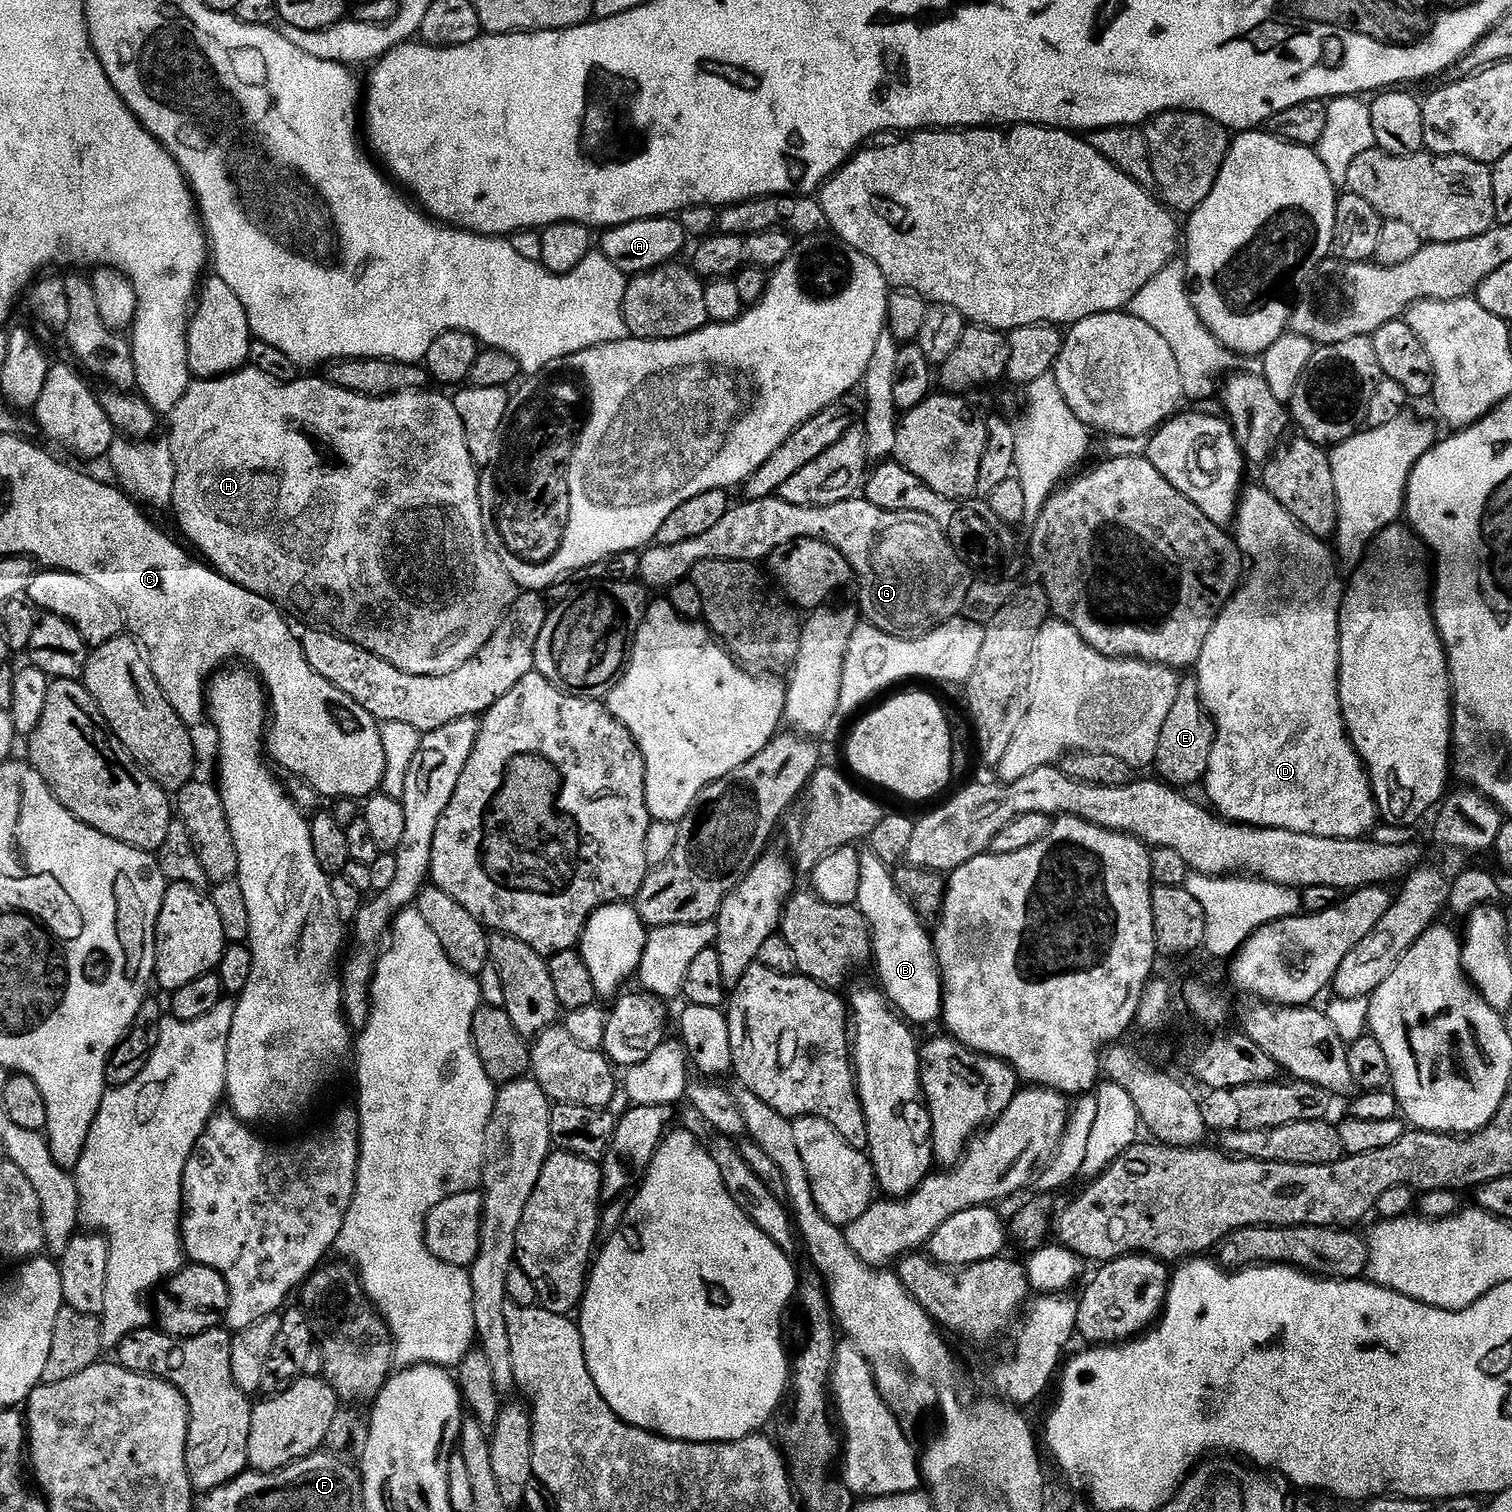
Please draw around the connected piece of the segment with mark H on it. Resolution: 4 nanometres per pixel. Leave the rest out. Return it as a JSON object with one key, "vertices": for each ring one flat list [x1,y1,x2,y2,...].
{"vertices":[[245,366,240,371,230,376,220,376,217,380,196,380,189,383,182,402,178,402,176,409,171,412,170,420,172,420,170,447,174,458,174,470,176,471,174,474,174,498,172,499,170,512,171,515,176,515,176,524,180,527,181,534,189,540,187,543,217,572,221,572,226,579,233,580,238,586,245,588,247,592,252,592,255,596,259,596,261,600,269,605,275,606,285,613,288,611,292,616,308,616,312,612,311,623,313,625,340,636,343,640,348,640,352,644,356,644,362,650,366,650,370,654,390,662,390,666,394,666,406,674,445,676,454,670,458,670,458,666,462,666,467,660,474,658,474,654,478,654,478,650,482,650,482,646,486,646,486,642,496,633,496,627,499,626,500,621,508,615,512,605,516,603,518,599,518,584,514,579,513,573,509,572,507,563,500,560,498,554,494,554,492,549,492,542,482,518,480,472,470,458,470,450,466,442,466,430,462,426,462,418,458,414,455,403,449,397,447,400,444,396,435,396,432,390,413,390,411,392,400,392,396,396,384,396,381,400,374,400,370,396,359,396,345,388,338,388,324,378,321,378,321,380,301,378,295,380,293,384,279,384,270,378,266,378,264,374,258,374,258,370]]}

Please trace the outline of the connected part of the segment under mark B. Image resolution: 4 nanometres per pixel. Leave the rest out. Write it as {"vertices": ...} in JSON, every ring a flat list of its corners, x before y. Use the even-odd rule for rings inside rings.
{"vertices":[[870,850,860,852,860,865,862,866,862,882,859,883,856,904,860,914,868,924,868,932,872,935,872,960,876,972,880,975,879,987,888,998,888,1003,909,1025,932,1024,941,1019,944,1010,944,984,940,981,940,969,936,967,936,949,933,937,926,929,925,921,920,919,910,902,898,890,895,875,890,871,889,865,878,858]]}

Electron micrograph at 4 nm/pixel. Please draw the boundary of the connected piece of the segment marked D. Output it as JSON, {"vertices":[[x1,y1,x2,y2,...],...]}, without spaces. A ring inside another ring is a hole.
{"vertices":[[1251,486,1243,489,1240,497,1240,507,1236,509,1236,518,1234,521,1234,539,1238,547,1240,547,1240,555,1246,561,1246,575,1243,577,1242,583,1233,592,1231,600,1220,610,1219,616,1216,617,1214,626,1210,630,1210,634,1206,638,1206,642,1202,646,1202,654,1198,658,1198,662,1194,666,1194,678,1200,687,1200,700,1204,704,1204,711,1211,716,1212,721,1216,723,1216,741,1214,742,1214,750,1210,754,1210,766,1208,773,1204,775,1202,788,1208,791,1208,800,1213,804,1211,807,1223,819,1237,824,1251,824,1254,828,1281,828,1282,830,1294,830,1298,834,1314,834,1318,838,1338,838,1339,840,1359,840,1369,835,1375,824,1378,824,1378,809,1376,807,1376,799,1372,793,1372,783,1368,780,1368,773,1364,771,1364,764,1359,760,1359,756,1354,750,1352,743,1348,740,1348,731,1344,729,1344,719,1342,718,1342,706,1340,705,1340,601,1338,588,1336,592,1336,568,1334,563,1334,552,1327,548,1325,541,1321,537,1315,536,1307,532,1299,522,1287,512,1276,498,1268,493,1268,489,1263,486,1251,488]]}

